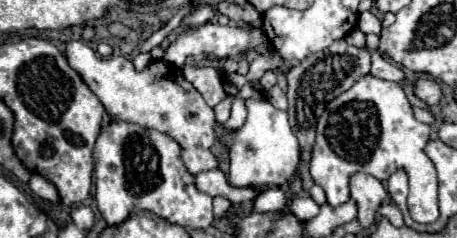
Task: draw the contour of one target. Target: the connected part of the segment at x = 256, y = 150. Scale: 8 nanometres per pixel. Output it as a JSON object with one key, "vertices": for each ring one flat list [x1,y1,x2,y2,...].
{"vertices":[[246,100,246,104,248,104,246,124,232,134,222,134,222,144,228,148,230,158,228,182,232,186,254,188,284,186,300,166,300,146,298,138,294,136,288,124,288,114,264,100]]}

